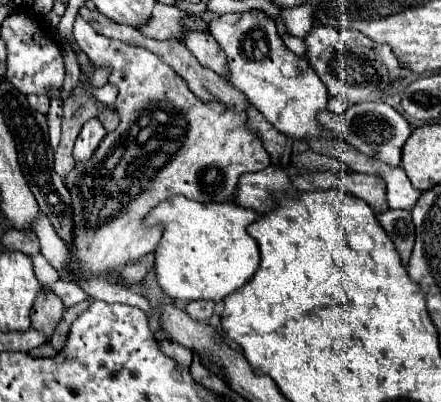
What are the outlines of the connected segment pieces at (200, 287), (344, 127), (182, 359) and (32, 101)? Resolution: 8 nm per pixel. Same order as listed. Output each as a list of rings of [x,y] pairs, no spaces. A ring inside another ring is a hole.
[[[171,196],[155,206],[147,224],[161,222],[165,226],[161,242],[155,248],[155,266],[159,286],[179,300],[213,300],[225,296],[247,284],[259,268],[259,248],[247,226],[261,214],[237,204],[203,204],[185,196]]]
[[[385,102],[351,104],[343,116],[337,116],[337,114],[333,114],[329,110],[323,110],[321,114],[317,114],[317,122],[323,128],[333,130],[339,140],[347,142],[349,146],[353,146],[361,154],[383,160],[389,166],[399,166],[401,164],[401,148],[403,148],[405,140],[411,134],[409,122],[395,108],[391,108]]]
[[[163,340],[163,342],[161,342],[161,350],[163,350],[169,358],[177,360],[177,366],[179,366],[179,368],[189,368],[189,366],[191,366],[193,352],[189,352],[189,348],[185,348],[185,346],[177,344],[177,342],[171,342],[171,340]]]
[[[30,94],[27,95],[26,98],[31,108],[44,115],[47,115],[50,107],[50,98],[47,95]]]

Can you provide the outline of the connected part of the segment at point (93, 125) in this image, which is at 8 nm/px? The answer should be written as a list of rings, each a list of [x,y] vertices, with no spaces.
[[[99,118],[87,120],[85,126],[83,126],[83,130],[81,130],[81,134],[79,134],[79,138],[77,138],[77,142],[75,142],[75,148],[73,148],[75,162],[89,160],[95,154],[95,150],[101,144],[101,140],[103,140],[105,134],[107,132],[105,132],[103,124],[99,122]]]

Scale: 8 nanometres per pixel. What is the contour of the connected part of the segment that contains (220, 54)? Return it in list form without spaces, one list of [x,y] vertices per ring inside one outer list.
[[[187,32],[185,44],[193,52],[193,56],[199,60],[201,66],[213,70],[215,74],[227,74],[227,58],[225,52],[219,48],[217,40],[209,32]]]

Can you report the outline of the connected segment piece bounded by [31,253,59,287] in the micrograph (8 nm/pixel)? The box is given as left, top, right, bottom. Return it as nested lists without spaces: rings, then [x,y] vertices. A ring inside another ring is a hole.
[[[41,253],[31,256],[31,260],[37,278],[45,287],[49,287],[49,285],[59,280],[57,271]]]

